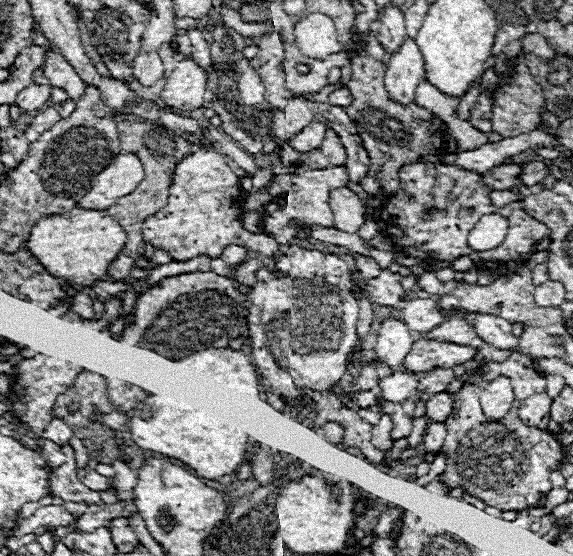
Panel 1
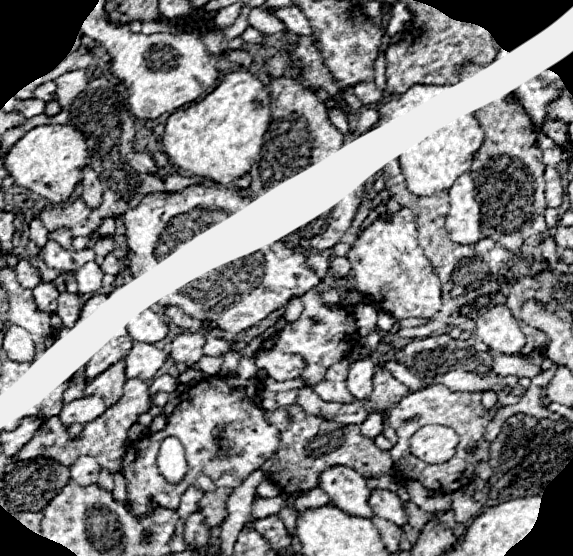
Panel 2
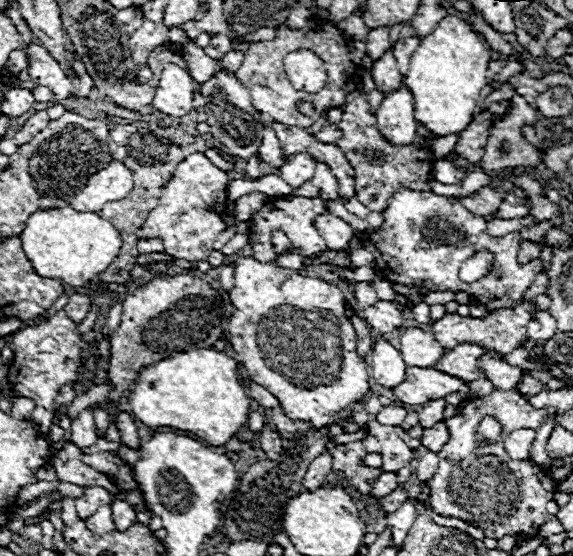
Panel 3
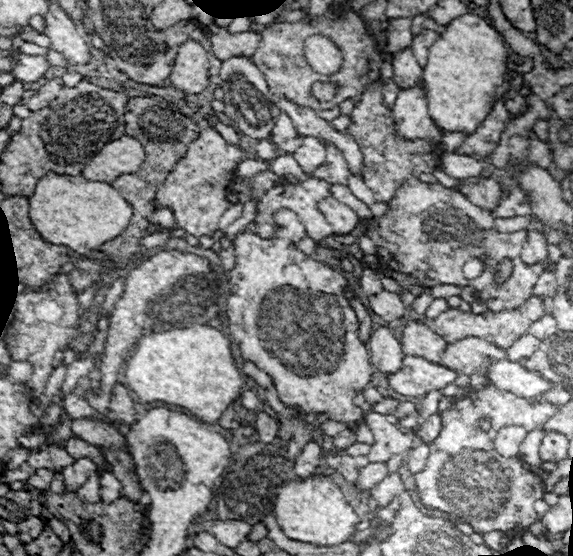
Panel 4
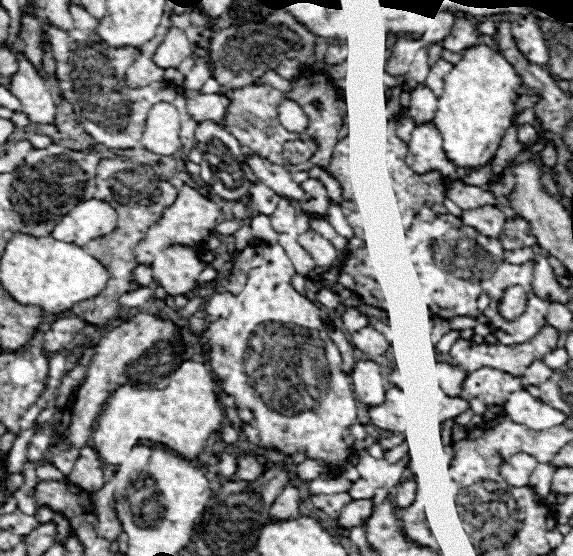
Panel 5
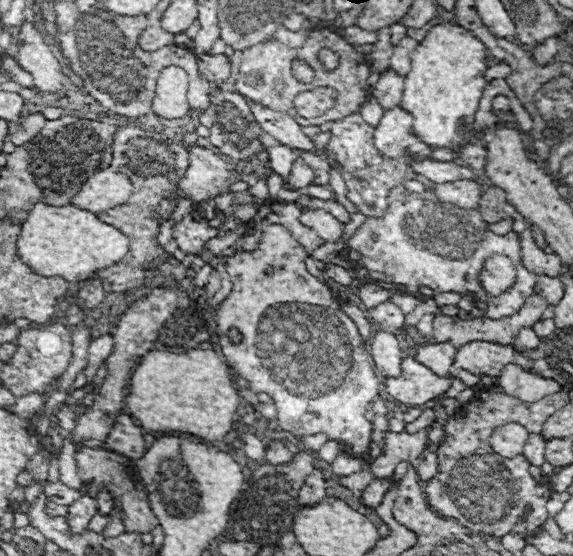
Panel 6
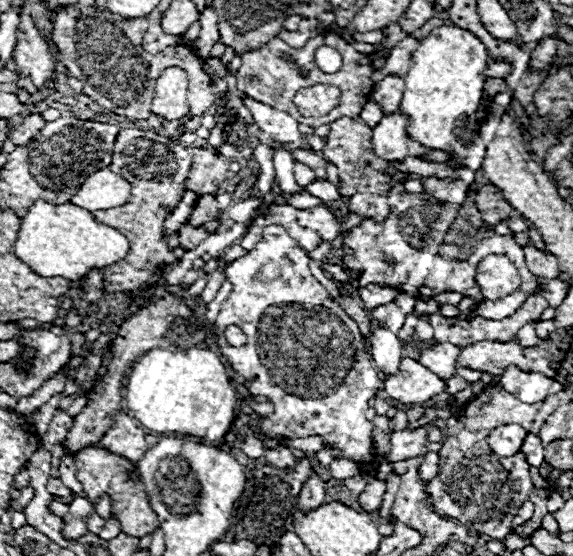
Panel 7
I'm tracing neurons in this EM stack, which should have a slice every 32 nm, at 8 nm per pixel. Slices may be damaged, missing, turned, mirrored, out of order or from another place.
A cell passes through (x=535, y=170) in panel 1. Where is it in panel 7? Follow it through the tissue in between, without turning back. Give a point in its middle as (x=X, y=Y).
(x=493, y=208)

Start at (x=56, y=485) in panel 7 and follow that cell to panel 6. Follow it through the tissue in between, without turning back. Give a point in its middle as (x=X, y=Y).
(x=56, y=492)

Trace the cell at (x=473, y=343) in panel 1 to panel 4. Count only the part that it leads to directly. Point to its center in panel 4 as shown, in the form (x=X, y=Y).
(x=473, y=356)

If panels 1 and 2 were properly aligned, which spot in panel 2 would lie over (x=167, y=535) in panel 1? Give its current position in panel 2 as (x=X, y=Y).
(x=149, y=49)

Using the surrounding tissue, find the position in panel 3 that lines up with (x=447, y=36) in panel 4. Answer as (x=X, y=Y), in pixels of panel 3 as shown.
(x=427, y=43)

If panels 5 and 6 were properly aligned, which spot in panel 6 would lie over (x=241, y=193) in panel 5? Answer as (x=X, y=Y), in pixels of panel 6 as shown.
(x=252, y=152)

